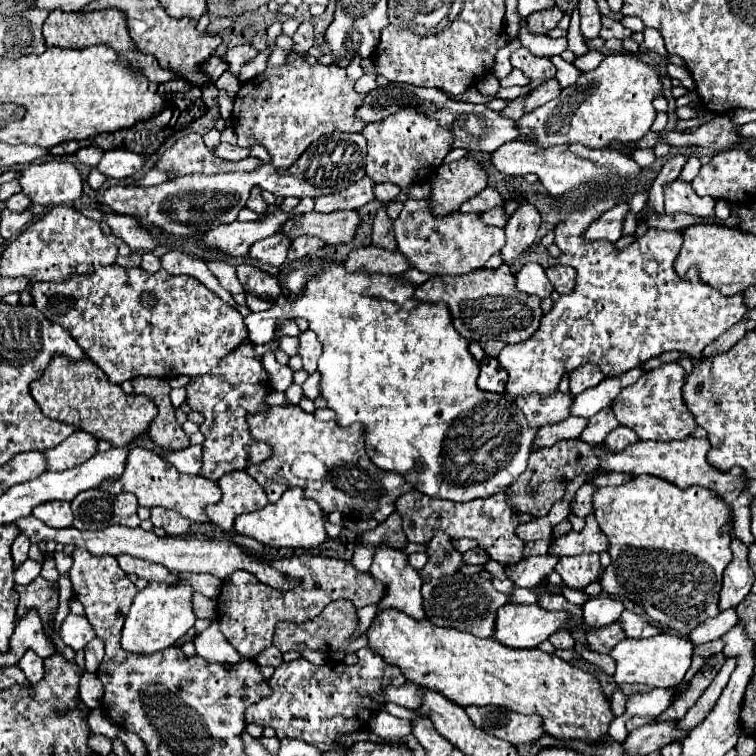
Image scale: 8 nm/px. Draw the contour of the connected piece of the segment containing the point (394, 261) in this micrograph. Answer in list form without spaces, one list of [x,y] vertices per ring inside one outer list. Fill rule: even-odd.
[[[359,248],[353,250],[347,260],[343,262],[347,272],[365,272],[365,274],[391,274],[397,276],[409,268],[405,256],[395,250],[383,250],[383,248]]]

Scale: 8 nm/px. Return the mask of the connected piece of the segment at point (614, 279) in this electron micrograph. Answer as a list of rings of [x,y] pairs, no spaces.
[[[607,196],[605,200],[593,202],[581,212],[571,212],[563,222],[557,224],[555,244],[561,248],[563,256],[555,258],[555,262],[573,266],[577,270],[577,284],[571,294],[559,296],[553,308],[541,316],[541,326],[529,340],[521,344],[507,344],[499,352],[497,360],[509,374],[509,380],[505,386],[507,398],[515,400],[517,396],[529,396],[529,394],[551,396],[553,392],[557,392],[561,378],[565,374],[571,374],[575,368],[587,362],[597,364],[607,378],[615,378],[633,368],[639,368],[645,360],[655,358],[663,354],[665,350],[685,350],[691,356],[699,358],[705,344],[713,342],[725,330],[735,326],[747,312],[741,294],[723,296],[715,288],[703,284],[695,272],[689,272],[685,280],[675,274],[673,262],[681,248],[679,232],[665,232],[665,230],[649,228],[641,238],[637,238],[633,244],[629,244],[623,250],[615,250],[613,244],[605,240],[593,240],[593,242],[585,240],[581,236],[585,228],[593,220],[597,220],[603,212],[613,208],[617,202],[621,200]]]

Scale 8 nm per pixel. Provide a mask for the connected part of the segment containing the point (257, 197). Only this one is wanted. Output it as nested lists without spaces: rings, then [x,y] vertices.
[[[257,186],[253,188],[253,192],[249,194],[249,200],[247,200],[247,208],[253,212],[265,212],[267,210],[267,204],[261,198],[261,188],[257,188]]]

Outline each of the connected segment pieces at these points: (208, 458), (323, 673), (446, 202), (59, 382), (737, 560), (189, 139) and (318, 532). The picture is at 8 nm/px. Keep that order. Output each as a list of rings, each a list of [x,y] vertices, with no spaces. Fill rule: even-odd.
[[[243,342],[237,352],[231,352],[221,360],[221,364],[209,374],[197,376],[187,386],[187,404],[191,410],[205,416],[199,426],[205,442],[203,442],[203,468],[201,476],[217,482],[221,476],[233,470],[245,470],[251,464],[263,462],[271,456],[271,448],[251,438],[245,416],[249,412],[259,412],[265,408],[263,396],[269,392],[267,372],[261,366],[261,358],[253,354],[253,344]]]
[[[369,646],[359,650],[357,656],[359,662],[355,666],[347,666],[343,662],[333,662],[333,666],[315,666],[305,658],[283,662],[267,680],[271,694],[251,704],[245,710],[245,720],[263,728],[275,728],[277,738],[299,738],[321,748],[321,752],[331,750],[337,744],[339,734],[365,728],[367,720],[377,712],[379,702],[383,702],[383,698],[379,700],[379,690],[383,686],[405,684],[399,668],[385,664],[385,660],[381,660],[381,656],[377,656]]]
[[[461,158],[437,168],[429,184],[433,216],[447,216],[449,212],[457,212],[465,200],[477,196],[487,186],[487,174],[475,160]]]
[[[55,356],[43,376],[31,382],[31,396],[47,418],[85,430],[97,440],[107,440],[113,448],[129,448],[137,436],[147,434],[153,416],[157,416],[157,406],[149,398],[125,394],[89,358],[73,364],[63,356]]]
[[[725,525],[722,531],[731,536],[731,550],[733,550],[733,560],[729,562],[729,566],[723,572],[723,588],[719,594],[719,608],[727,610],[727,608],[737,606],[751,592],[755,574],[747,562],[747,546],[735,538],[733,525]]]
[[[187,134],[179,138],[155,164],[157,170],[169,172],[173,178],[183,174],[217,174],[217,172],[253,172],[263,162],[259,158],[247,156],[239,162],[229,162],[217,158],[213,152],[207,150],[201,134]]]
[[[289,488],[275,504],[267,504],[261,510],[237,516],[233,530],[241,536],[255,538],[261,544],[271,548],[283,548],[283,546],[285,548],[317,548],[327,538],[327,532],[323,526],[323,510],[319,508],[317,502],[307,500],[301,488]]]

